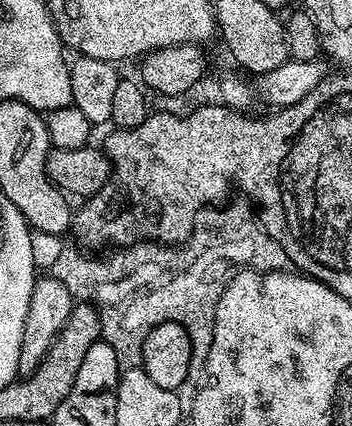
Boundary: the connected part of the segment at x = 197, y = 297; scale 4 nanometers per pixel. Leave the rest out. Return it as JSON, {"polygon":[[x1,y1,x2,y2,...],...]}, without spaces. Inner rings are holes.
{"polygon":[[237,197,234,203,226,205,210,205,202,208,193,222,193,231,184,245,166,245,146,241,134,243,128,247,118,248,112,253,90,253,80,246,65,247,53,259,52,278,67,286,76,302,90,303,97,310,102,327,101,339,114,349,118,368,129,371,140,367,142,361,143,341,147,333,155,329,155,325,163,324,163,309,181,309,182,323,189,323,186,328,193,331,193,323,197,327,205,327,209,331,209,323,215,325,215,309,219,305,219,297,229,281,217,281,217,273,221,269,213,269,215,263,223,265,225,272,232,276,238,269,251,269,253,266,253,239,265,239,267,232,261,220,255,214,250,202]]}

